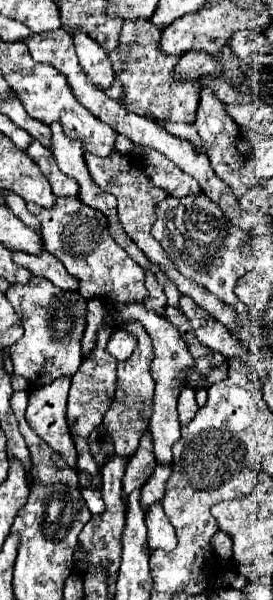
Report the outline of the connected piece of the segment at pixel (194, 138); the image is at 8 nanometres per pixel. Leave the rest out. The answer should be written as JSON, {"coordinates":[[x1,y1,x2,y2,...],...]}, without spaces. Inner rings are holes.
{"coordinates":[[157,120,157,124,163,124,163,128,167,132,171,132,173,136,189,140,197,152,205,152,205,144,201,144,201,136,197,136,197,126,193,122,177,124,177,122,171,122,171,120]]}

